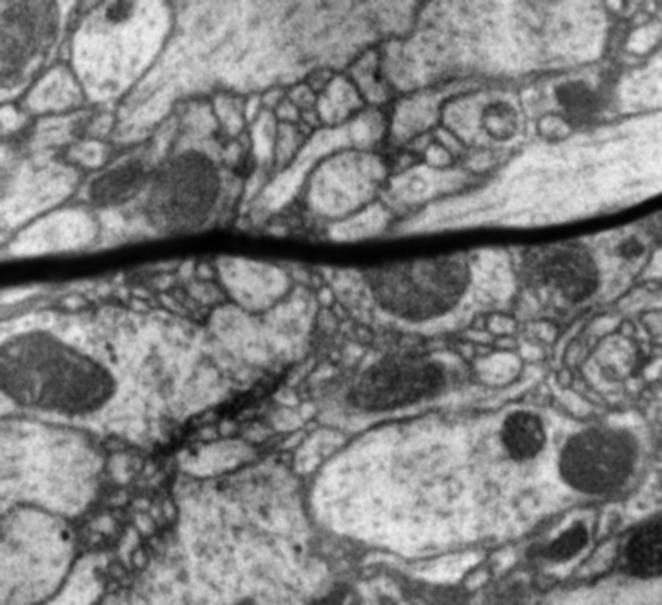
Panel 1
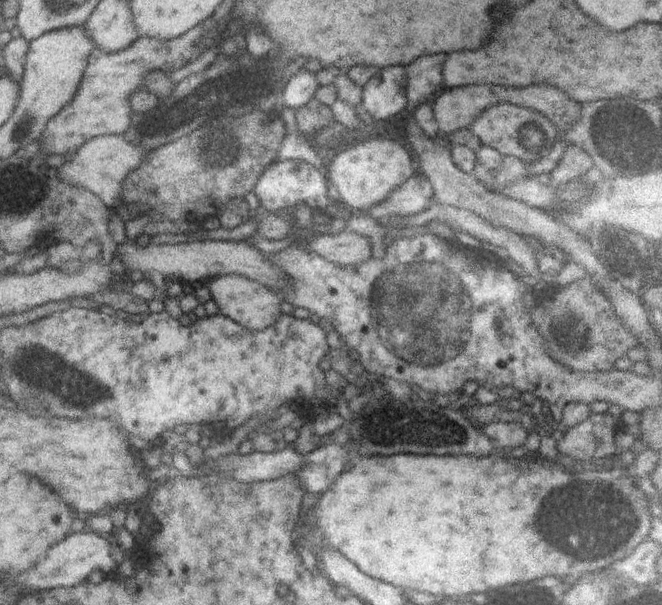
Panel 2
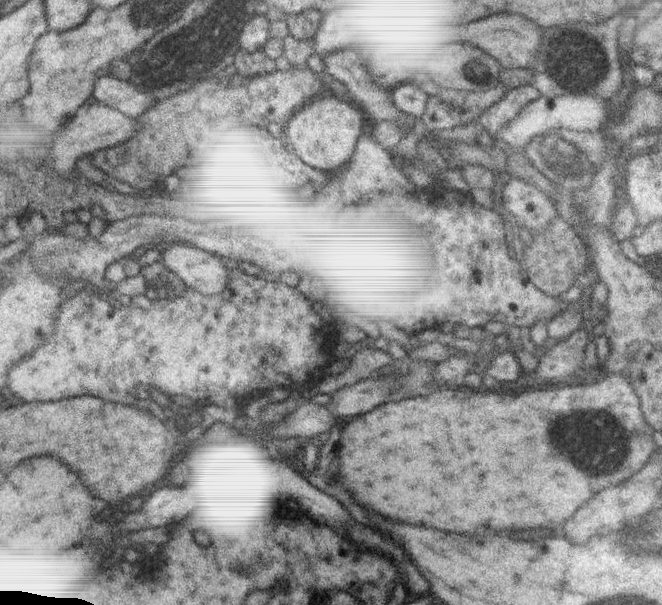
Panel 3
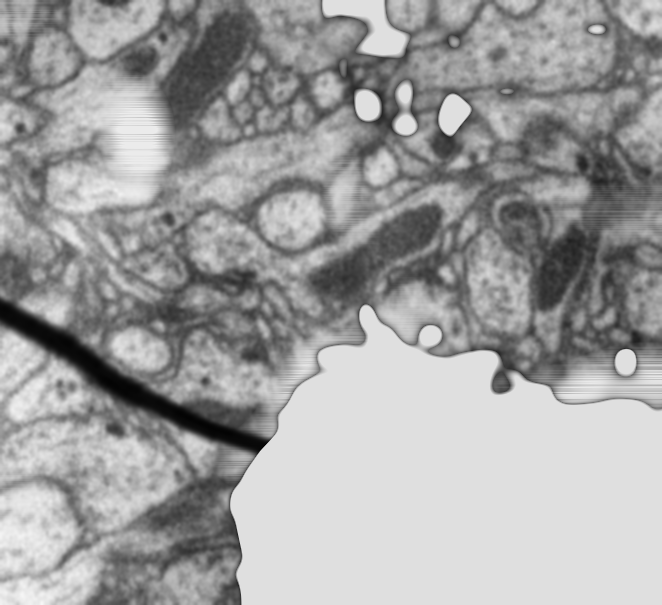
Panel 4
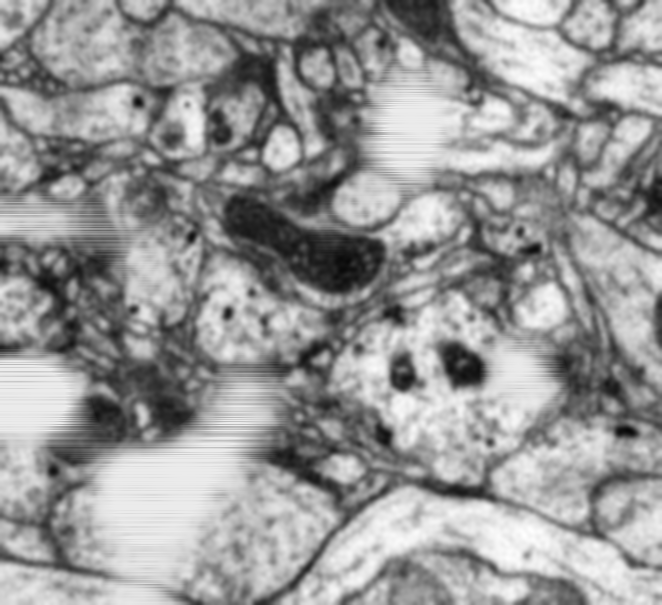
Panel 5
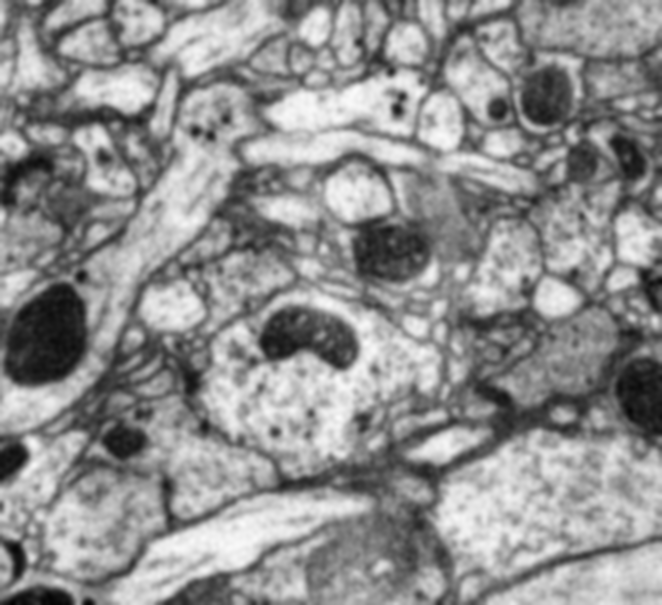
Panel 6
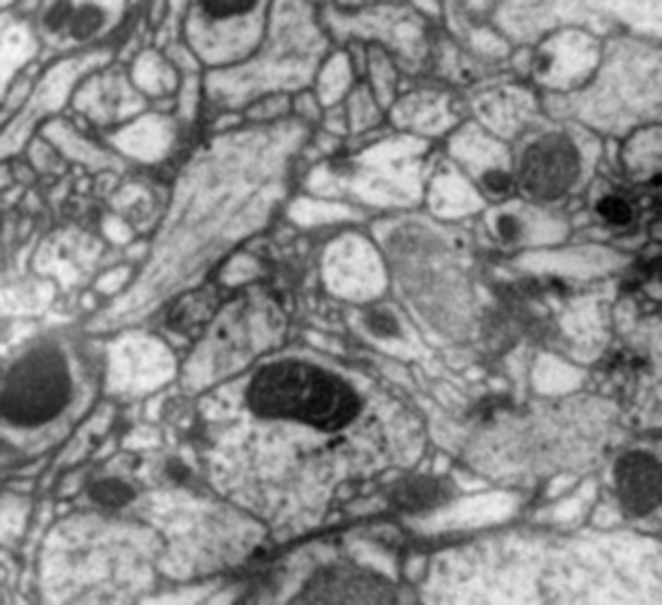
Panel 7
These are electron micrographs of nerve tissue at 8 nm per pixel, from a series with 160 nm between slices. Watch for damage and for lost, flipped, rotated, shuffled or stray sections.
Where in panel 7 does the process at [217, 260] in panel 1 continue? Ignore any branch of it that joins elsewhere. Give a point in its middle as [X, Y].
[135, 364]

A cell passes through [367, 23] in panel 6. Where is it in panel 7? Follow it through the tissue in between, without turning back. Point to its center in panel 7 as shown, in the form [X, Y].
[383, 74]

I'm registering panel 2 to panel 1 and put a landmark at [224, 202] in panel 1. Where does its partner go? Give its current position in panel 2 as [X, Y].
[246, 164]

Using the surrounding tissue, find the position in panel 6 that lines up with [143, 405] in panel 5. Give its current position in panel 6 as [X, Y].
[592, 374]

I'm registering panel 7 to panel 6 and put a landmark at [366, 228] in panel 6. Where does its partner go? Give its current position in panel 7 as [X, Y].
[356, 295]

